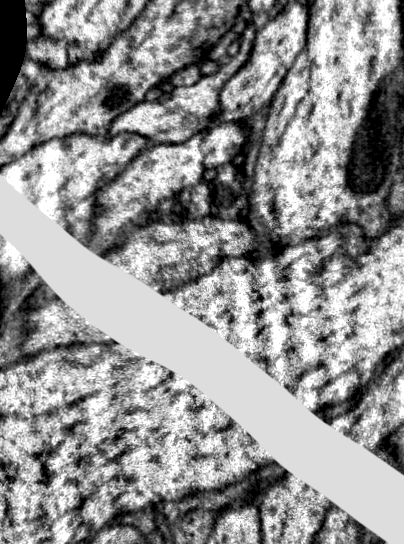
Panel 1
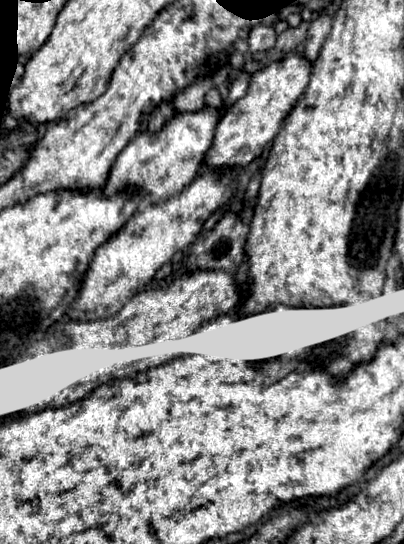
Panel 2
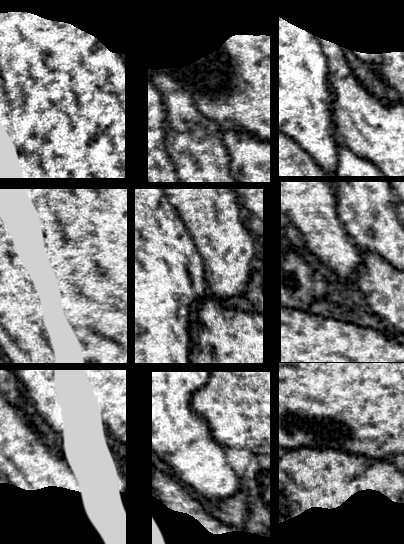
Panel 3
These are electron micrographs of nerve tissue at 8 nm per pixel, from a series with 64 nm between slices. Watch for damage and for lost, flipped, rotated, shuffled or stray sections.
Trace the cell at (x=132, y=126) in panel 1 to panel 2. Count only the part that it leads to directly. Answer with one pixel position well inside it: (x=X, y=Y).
(x=159, y=166)

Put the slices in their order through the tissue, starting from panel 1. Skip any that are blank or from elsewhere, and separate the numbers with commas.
1, 2, 3

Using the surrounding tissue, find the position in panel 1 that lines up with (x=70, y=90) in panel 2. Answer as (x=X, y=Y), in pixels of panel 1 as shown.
(x=72, y=51)

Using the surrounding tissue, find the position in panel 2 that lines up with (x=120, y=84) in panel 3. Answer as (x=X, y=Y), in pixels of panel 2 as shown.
(x=37, y=426)

